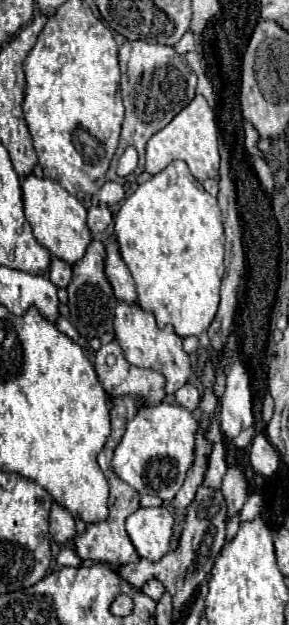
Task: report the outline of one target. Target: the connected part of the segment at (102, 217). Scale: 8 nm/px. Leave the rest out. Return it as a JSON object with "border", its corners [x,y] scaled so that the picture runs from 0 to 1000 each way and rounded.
{"border":[[[318,330],[304,334],[304,354],[298,354],[298,360],[304,360],[304,366],[318,373],[360,370],[384,355],[391,355],[391,344],[370,330]]]}

